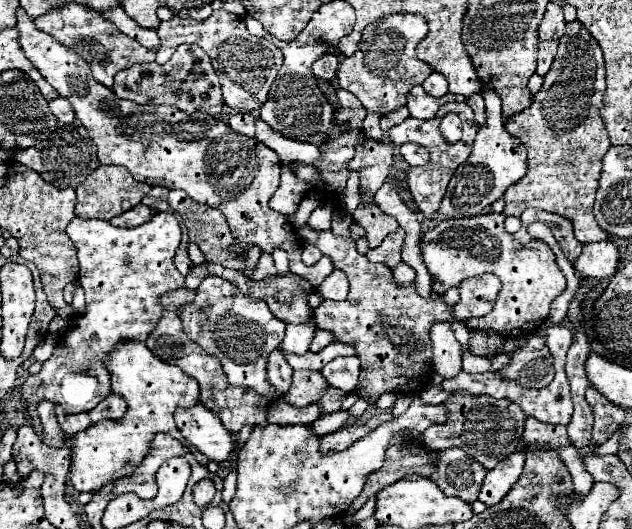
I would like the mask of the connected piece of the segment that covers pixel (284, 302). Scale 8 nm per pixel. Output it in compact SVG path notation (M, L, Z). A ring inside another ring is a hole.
M203 262L199 266L195 266L191 270L191 274L185 276L185 288L191 288L195 290L199 286L199 282L205 278L205 276L219 276L219 278L225 278L229 282L233 282L235 286L239 286L239 290L243 290L243 294L247 294L249 298L263 298L267 302L267 306L271 308L271 312L275 314L275 318L279 318L281 322L285 324L303 324L303 322L309 322L311 316L313 316L313 310L307 302L307 296L313 292L313 286L309 286L309 282L305 282L303 278L299 276L293 276L291 272L287 276L271 276L271 278L265 278L261 282L255 282L255 280L247 280L243 278L241 272L235 272L231 268L223 268L219 264L211 264L211 262Z

